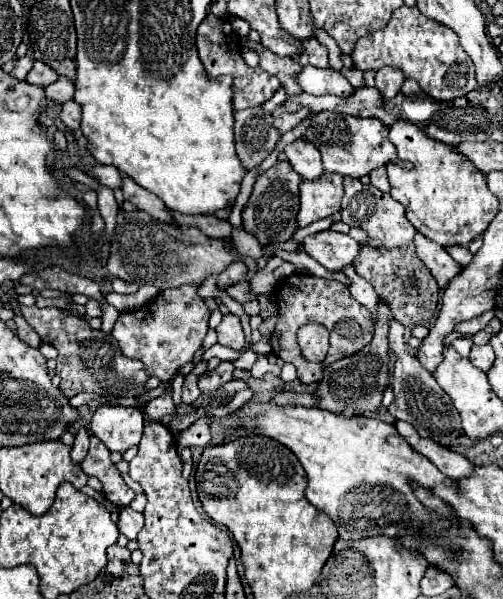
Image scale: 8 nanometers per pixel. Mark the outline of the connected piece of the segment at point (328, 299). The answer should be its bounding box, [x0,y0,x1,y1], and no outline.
[271,272,373,384]

